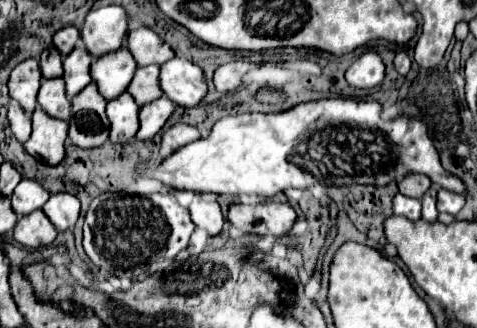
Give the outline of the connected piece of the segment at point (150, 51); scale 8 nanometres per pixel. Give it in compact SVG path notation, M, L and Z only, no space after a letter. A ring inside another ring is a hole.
M135 28L127 32L125 46L131 50L137 66L149 66L149 64L165 64L165 60L173 58L173 50L169 44L165 44L151 28Z

